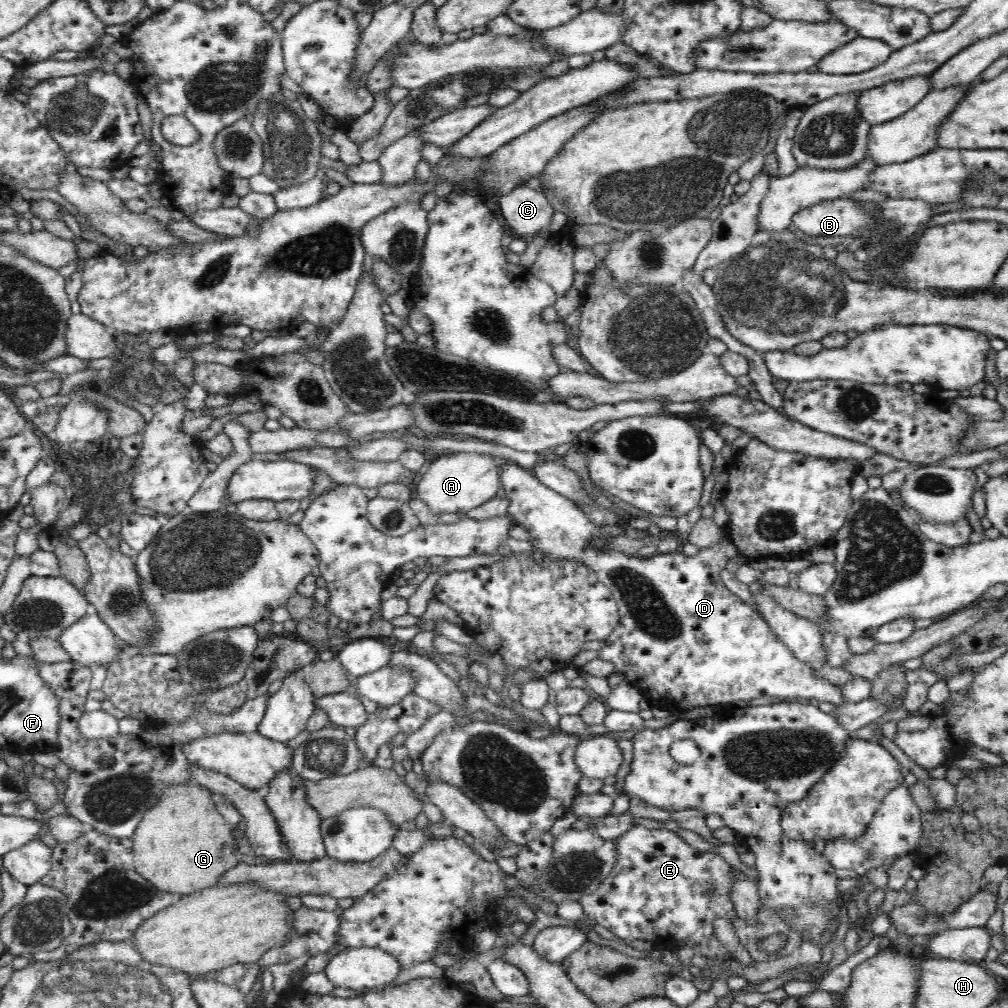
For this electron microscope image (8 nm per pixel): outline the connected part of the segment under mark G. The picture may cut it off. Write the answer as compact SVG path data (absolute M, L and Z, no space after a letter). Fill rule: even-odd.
M200 783L177 784L163 788L158 802L144 814L144 820L136 828L133 846L135 869L156 889L167 893L189 895L199 890L214 887L217 880L240 862L237 841L232 835L232 827L218 813L211 792Z

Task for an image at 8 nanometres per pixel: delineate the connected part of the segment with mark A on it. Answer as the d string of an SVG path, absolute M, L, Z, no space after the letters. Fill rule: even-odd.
M447 452L433 460L422 480L413 487L414 497L423 500L434 516L440 514L467 513L501 495L499 464L500 459L491 454L476 452Z

